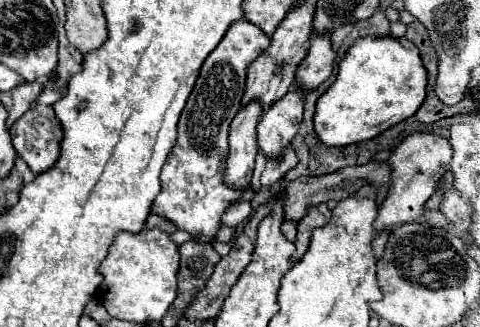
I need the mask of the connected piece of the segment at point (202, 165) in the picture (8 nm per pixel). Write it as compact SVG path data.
M240 19L228 27L222 43L204 61L200 77L188 97L188 105L180 117L178 141L172 147L160 175L162 191L152 203L152 213L170 219L178 229L194 233L200 243L216 237L224 209L240 199L240 191L232 191L222 183L224 161L228 155L228 129L240 109L244 95L246 69L270 45L270 37L258 25Z

